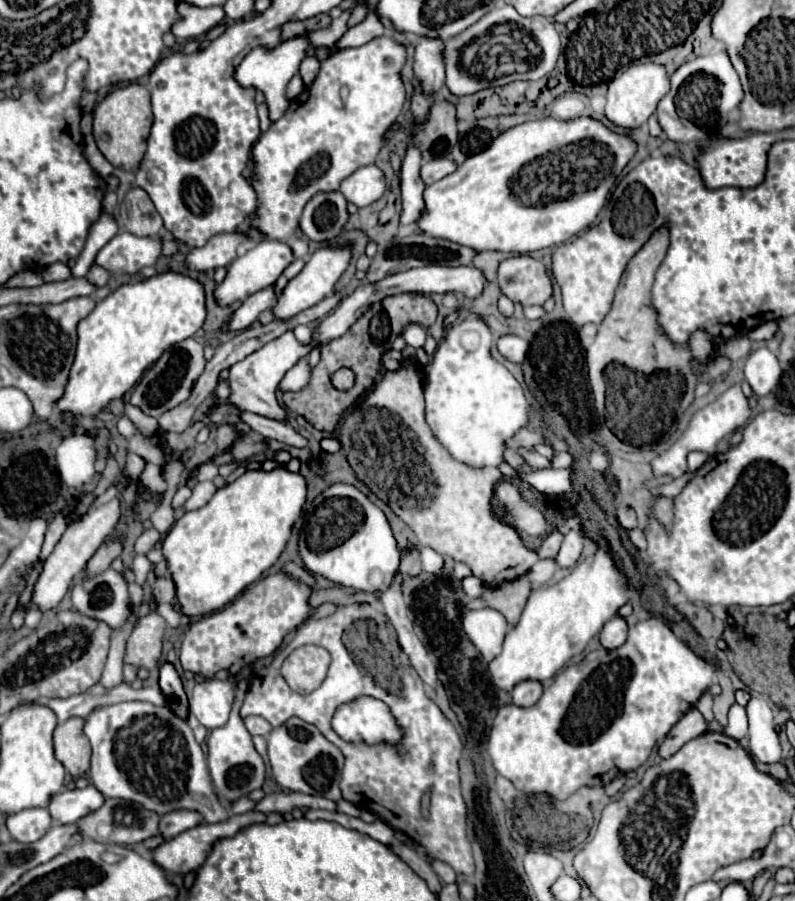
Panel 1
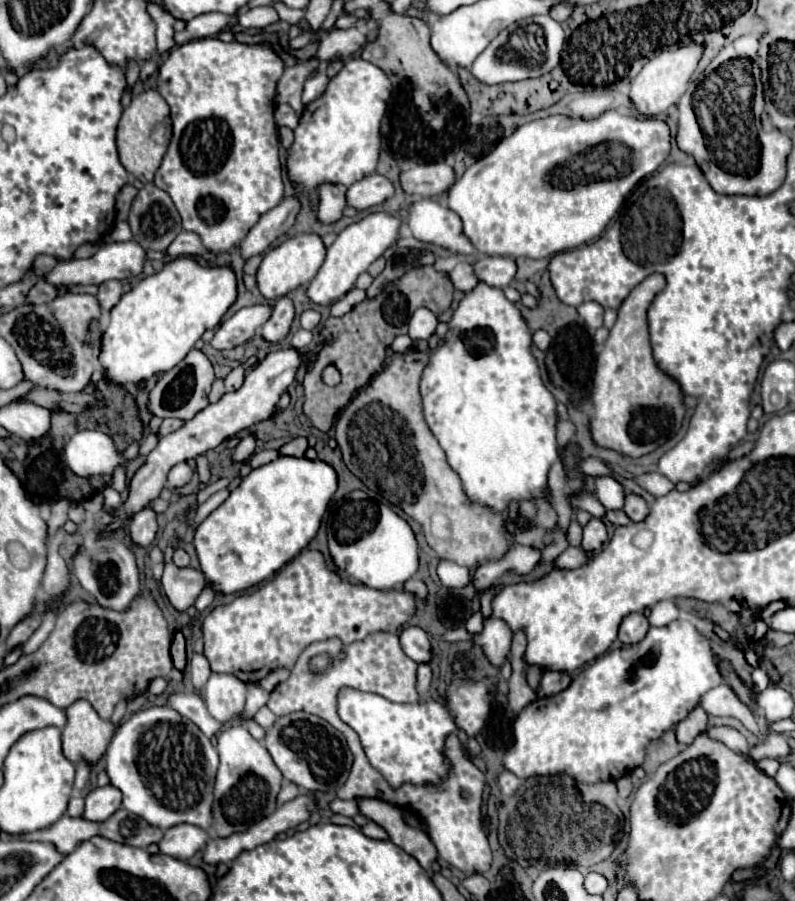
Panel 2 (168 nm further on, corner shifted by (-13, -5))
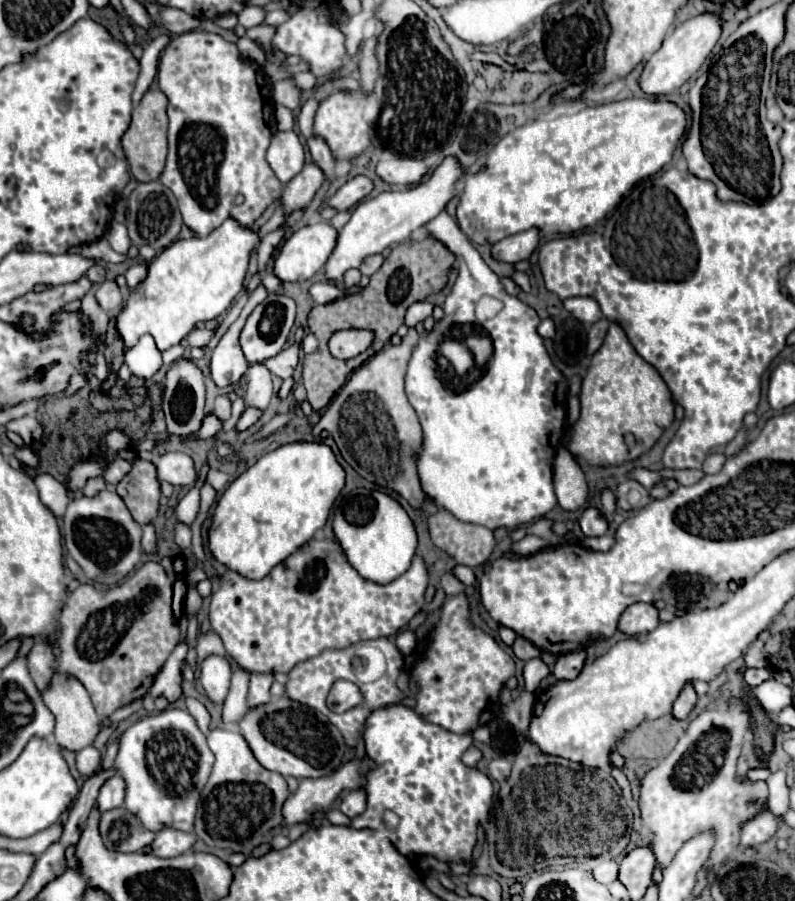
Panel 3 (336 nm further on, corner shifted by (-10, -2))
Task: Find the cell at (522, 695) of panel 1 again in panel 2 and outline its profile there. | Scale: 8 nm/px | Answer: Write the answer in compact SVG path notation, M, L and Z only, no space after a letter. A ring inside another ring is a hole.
M548 670L540 682L540 696L552 696L552 694L558 694L562 692L564 688L568 688L568 684L572 682L570 674L568 672L554 672L554 670Z

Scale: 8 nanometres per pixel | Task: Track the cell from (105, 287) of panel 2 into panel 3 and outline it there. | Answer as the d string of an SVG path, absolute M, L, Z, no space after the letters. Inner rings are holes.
M109 279L95 287L95 297L97 297L97 303L101 305L101 309L105 309L105 311L115 311L123 299L119 285Z

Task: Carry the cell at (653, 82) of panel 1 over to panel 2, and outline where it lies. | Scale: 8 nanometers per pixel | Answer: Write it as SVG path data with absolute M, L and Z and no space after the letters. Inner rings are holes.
M688 42L688 44L666 46L656 56L652 56L642 68L642 72L636 76L636 80L632 82L632 90L630 90L630 98L638 108L638 112L642 116L658 116L666 112L672 104L676 104L678 98L686 92L686 86L702 58L702 52L704 52L704 44Z

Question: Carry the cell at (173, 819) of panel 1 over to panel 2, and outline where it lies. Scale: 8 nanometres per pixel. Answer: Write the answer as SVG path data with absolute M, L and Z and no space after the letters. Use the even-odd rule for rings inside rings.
M178 824L164 832L162 842L158 844L162 854L174 856L178 860L190 860L198 850L202 850L208 842L208 834L192 824Z

